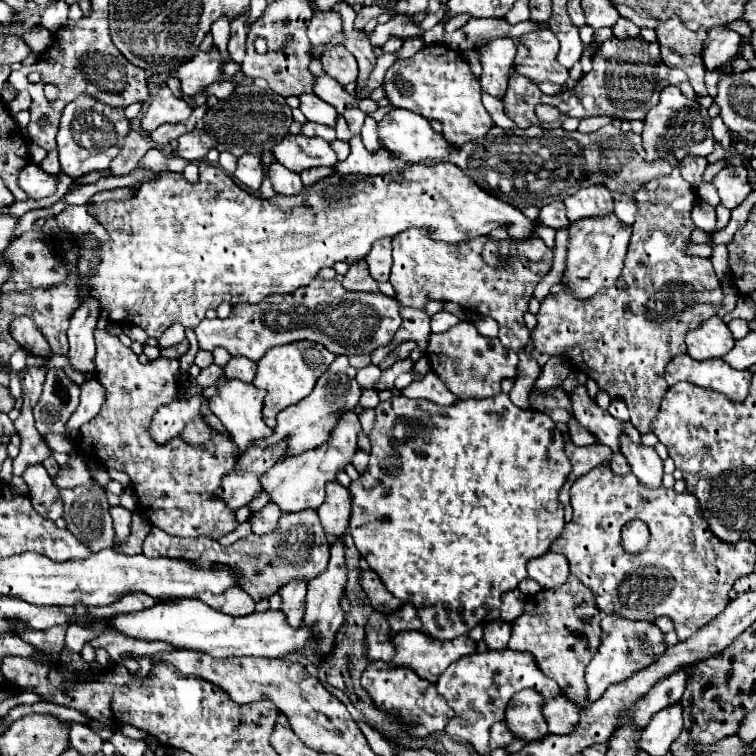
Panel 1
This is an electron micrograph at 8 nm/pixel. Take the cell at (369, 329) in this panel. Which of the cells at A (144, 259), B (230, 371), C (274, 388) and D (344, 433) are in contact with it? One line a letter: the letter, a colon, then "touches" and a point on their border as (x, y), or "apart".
A: touches (275, 293)
B: touches (244, 357)
C: touches (298, 341)
D: apart

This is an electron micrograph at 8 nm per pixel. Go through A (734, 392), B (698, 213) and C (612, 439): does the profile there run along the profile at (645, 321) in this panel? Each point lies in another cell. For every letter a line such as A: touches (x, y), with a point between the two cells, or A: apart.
A: touches (667, 364)
B: touches (691, 212)
C: touches (635, 426)

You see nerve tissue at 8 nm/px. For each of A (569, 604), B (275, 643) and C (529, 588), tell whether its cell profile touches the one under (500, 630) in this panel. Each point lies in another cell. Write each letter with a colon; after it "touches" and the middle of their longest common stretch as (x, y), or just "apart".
A: touches (510, 635)
B: apart
C: apart

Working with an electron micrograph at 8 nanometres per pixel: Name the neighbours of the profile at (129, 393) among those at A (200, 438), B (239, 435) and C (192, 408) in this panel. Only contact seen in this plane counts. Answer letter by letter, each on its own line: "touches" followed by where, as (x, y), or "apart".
A: touches (196, 446)
B: touches (234, 444)
C: touches (152, 419)

